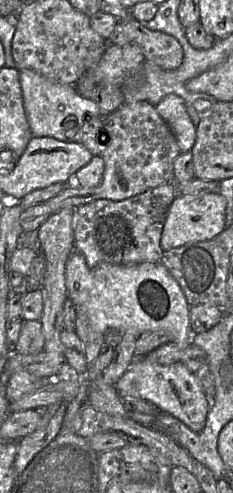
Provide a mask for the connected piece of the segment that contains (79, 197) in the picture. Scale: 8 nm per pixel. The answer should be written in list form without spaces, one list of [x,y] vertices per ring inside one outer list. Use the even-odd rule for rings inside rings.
[[[147,101],[127,102],[101,119],[109,135],[109,144],[101,155],[105,165],[101,183],[95,187],[72,184],[56,197],[25,210],[20,216],[24,232],[36,231],[45,220],[61,209],[77,208],[99,199],[121,201],[173,182],[173,163],[181,152],[173,132],[154,105]]]

